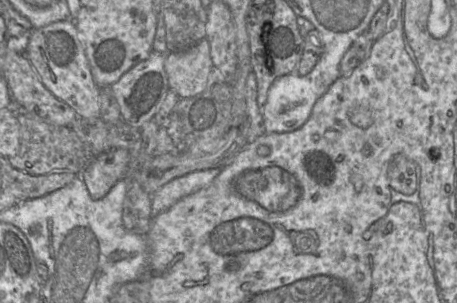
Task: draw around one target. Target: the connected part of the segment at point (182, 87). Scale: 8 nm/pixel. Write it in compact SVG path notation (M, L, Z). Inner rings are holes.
M204 39L183 52L168 52L165 55L164 68L170 90L180 98L202 93L214 68L208 40Z

